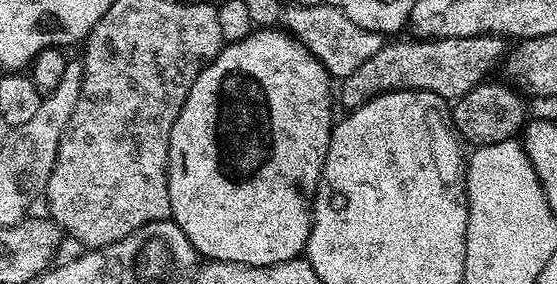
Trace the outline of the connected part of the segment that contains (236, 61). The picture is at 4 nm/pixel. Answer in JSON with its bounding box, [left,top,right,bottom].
[169,28,335,266]

